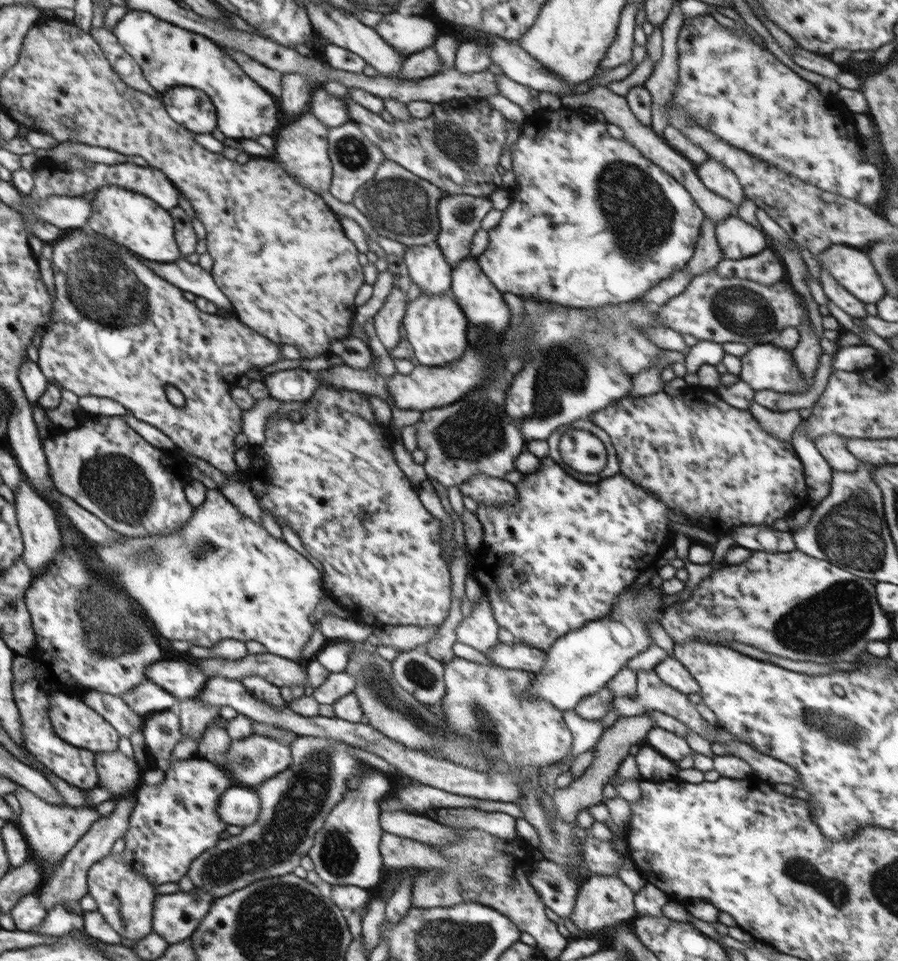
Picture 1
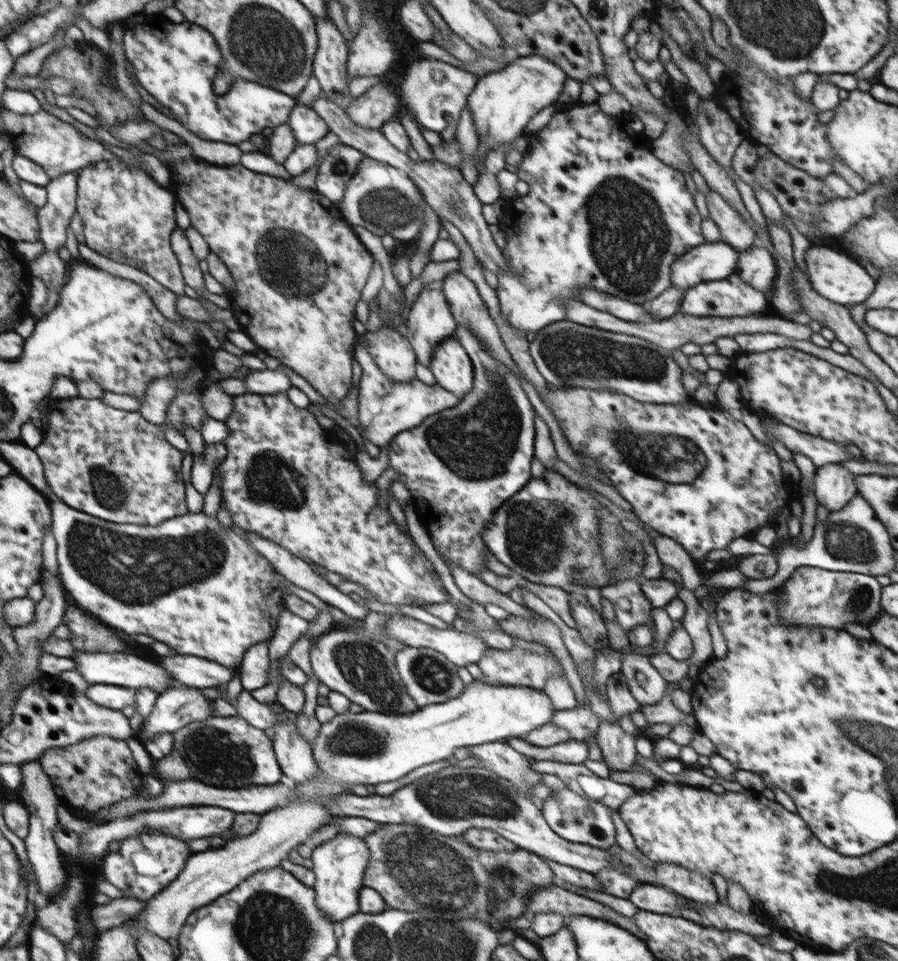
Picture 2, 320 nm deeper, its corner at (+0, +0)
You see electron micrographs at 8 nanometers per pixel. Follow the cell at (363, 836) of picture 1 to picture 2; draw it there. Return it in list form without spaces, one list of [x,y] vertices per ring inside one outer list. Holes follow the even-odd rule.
[[[340,832],[320,846],[314,846],[311,860],[315,874],[313,889],[316,906],[337,925],[359,912],[359,892],[363,887],[363,874],[368,859],[369,850],[364,839],[347,832]]]

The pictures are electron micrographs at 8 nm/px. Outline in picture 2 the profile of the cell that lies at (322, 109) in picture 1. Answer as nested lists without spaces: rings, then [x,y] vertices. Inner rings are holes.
[[[300,103],[292,109],[287,124],[297,145],[314,145],[330,131],[325,120],[311,106]]]

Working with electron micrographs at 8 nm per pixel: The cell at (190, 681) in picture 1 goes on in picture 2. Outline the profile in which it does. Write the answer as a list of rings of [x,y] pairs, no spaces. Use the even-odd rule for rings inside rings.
[[[82,652],[73,656],[75,661],[75,671],[88,682],[94,684],[109,684],[114,686],[122,686],[126,688],[148,687],[155,690],[158,694],[170,688],[169,682],[172,674],[156,660],[148,661],[137,655],[129,653],[101,653],[101,652]]]

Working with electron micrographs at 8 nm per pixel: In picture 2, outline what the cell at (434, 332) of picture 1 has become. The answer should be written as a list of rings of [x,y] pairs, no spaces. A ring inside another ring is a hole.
[[[453,336],[435,346],[428,368],[436,382],[454,395],[463,396],[471,392],[474,367],[465,348]]]

